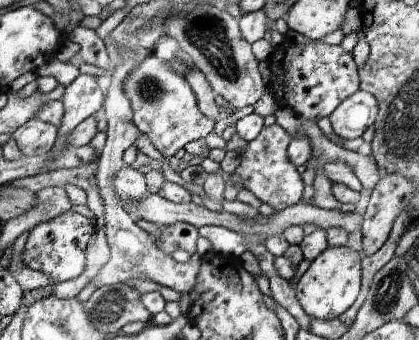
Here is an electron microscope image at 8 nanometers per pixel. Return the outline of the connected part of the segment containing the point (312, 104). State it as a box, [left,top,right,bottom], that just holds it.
[266,41,359,122]

